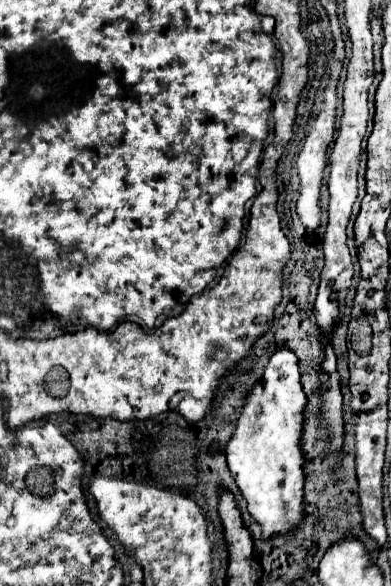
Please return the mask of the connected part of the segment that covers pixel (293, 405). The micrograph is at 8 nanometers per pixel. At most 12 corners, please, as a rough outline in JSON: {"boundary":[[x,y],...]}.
{"boundary":[[286,345],[246,393],[228,467],[266,539],[304,515],[306,395]]}

